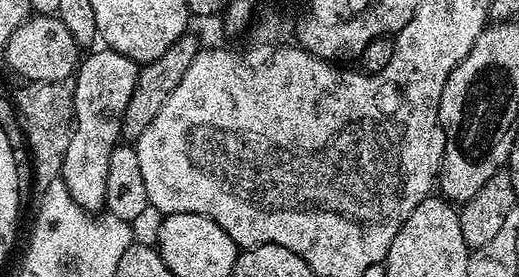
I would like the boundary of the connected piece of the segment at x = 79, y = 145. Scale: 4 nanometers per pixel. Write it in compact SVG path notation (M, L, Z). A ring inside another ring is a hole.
M107 49L99 50L88 53L93 55L85 54L74 72L74 126L68 137L59 174L60 180L69 190L70 197L82 210L89 213L100 213L105 210L106 168L110 165L110 153L114 153L114 149L121 142L120 123L124 120L130 93L134 93L134 85L140 72L137 63L127 59L122 53Z

